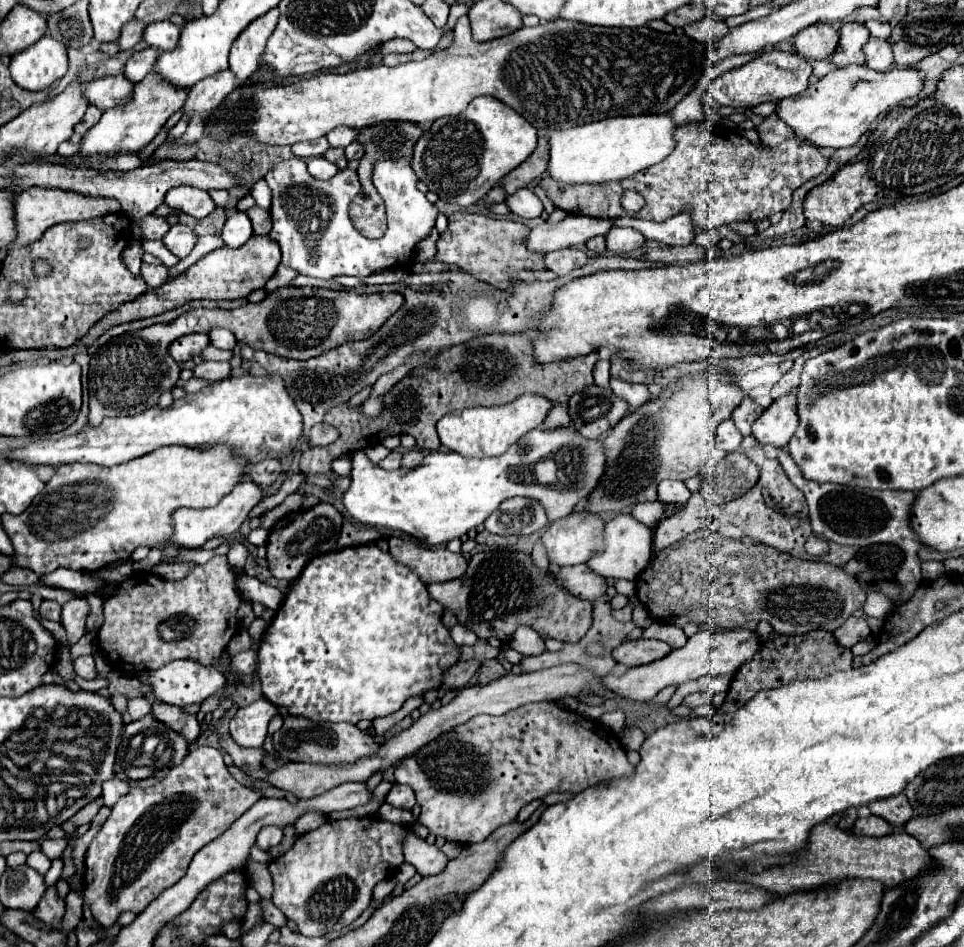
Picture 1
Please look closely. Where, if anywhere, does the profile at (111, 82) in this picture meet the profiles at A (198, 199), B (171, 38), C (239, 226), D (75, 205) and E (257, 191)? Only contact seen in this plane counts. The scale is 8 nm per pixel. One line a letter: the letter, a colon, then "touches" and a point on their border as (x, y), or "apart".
A: apart
B: apart
C: apart
D: apart
E: apart

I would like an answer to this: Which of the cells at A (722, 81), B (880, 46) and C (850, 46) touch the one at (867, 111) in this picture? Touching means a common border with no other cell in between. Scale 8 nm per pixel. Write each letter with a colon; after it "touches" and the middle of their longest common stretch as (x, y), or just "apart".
A: touches (792, 96)
B: touches (878, 71)
C: touches (851, 64)

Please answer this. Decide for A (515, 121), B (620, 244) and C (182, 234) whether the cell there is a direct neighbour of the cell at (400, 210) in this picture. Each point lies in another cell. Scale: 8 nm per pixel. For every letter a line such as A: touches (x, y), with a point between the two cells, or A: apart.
A: touches (414, 171)
B: apart
C: apart

